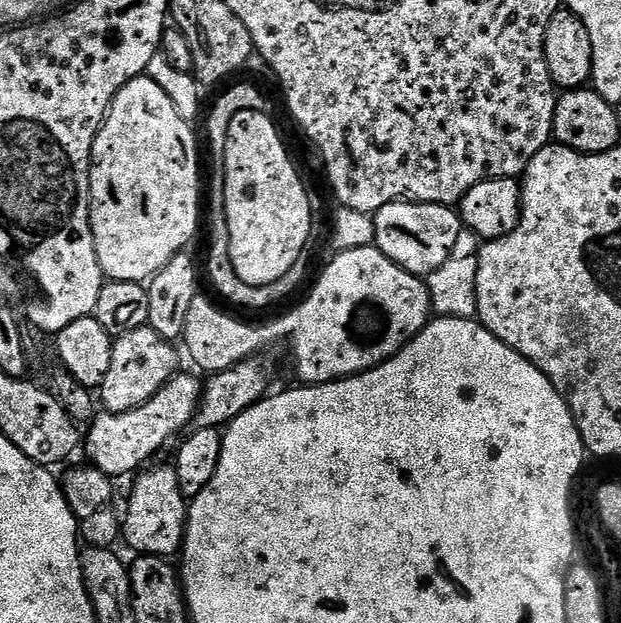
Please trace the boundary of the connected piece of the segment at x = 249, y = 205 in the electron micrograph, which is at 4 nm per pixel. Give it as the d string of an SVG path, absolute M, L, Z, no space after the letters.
M240 111L240 115L232 119L232 127L228 127L224 158L226 186L222 189L222 197L226 200L224 216L228 223L232 267L236 267L236 275L240 275L240 279L252 287L271 285L286 277L294 264L303 260L302 252L310 241L310 197L270 116L269 112Z

